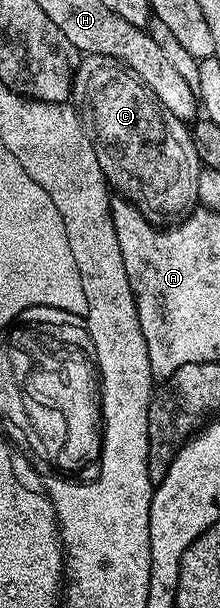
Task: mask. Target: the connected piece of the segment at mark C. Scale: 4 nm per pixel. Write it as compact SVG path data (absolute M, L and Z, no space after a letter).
M84 55L75 69L73 100L79 118L91 137L91 144L97 150L97 162L101 162L108 185L122 199L128 200L149 223L174 226L199 204L198 174L201 165L193 146L190 127L169 114L169 110L165 110L163 103L139 81L130 68L108 56Z

